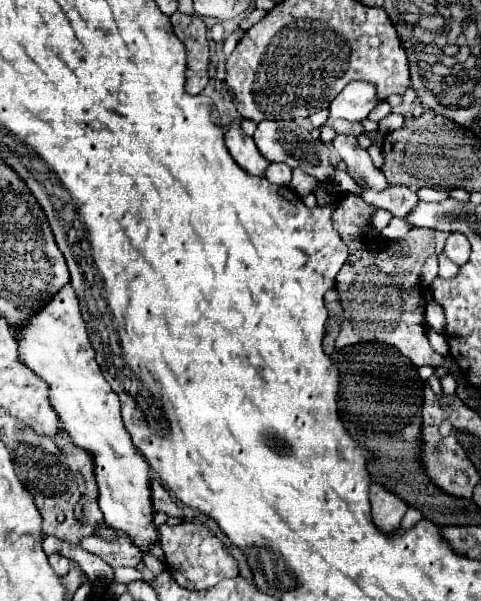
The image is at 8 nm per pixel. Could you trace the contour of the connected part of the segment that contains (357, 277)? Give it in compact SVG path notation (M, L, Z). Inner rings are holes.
M346 193L338 199L338 205L332 213L334 229L340 233L350 251L348 261L336 275L336 291L344 307L344 323L340 327L336 347L346 347L362 341L380 341L396 347L414 365L448 365L450 373L458 375L460 367L454 363L454 359L442 357L432 349L424 329L424 307L420 305L420 271L434 249L422 249L422 253L398 257L390 255L388 251L378 251L376 245L368 245L366 235L374 229L370 223L374 211L376 207L364 203L360 195Z

